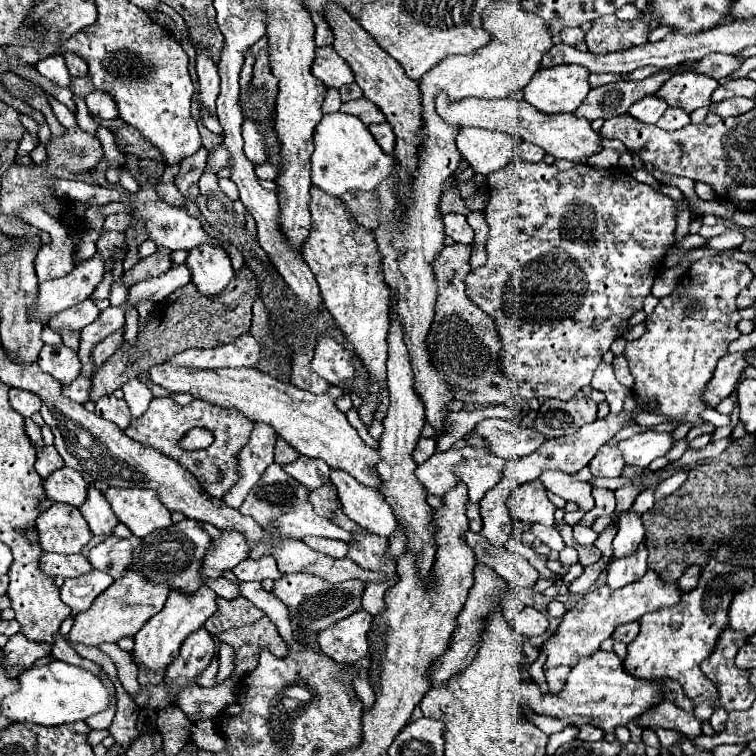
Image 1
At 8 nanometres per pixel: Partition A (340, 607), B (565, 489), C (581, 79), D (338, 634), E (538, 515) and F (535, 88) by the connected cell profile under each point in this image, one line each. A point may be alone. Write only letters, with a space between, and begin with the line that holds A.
A
B
C F
D
E

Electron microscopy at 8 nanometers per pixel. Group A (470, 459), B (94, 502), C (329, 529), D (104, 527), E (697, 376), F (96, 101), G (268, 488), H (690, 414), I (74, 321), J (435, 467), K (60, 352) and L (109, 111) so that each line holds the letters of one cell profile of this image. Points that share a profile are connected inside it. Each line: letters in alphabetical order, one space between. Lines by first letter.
A J
B D
C G
E H
F L
I
K

